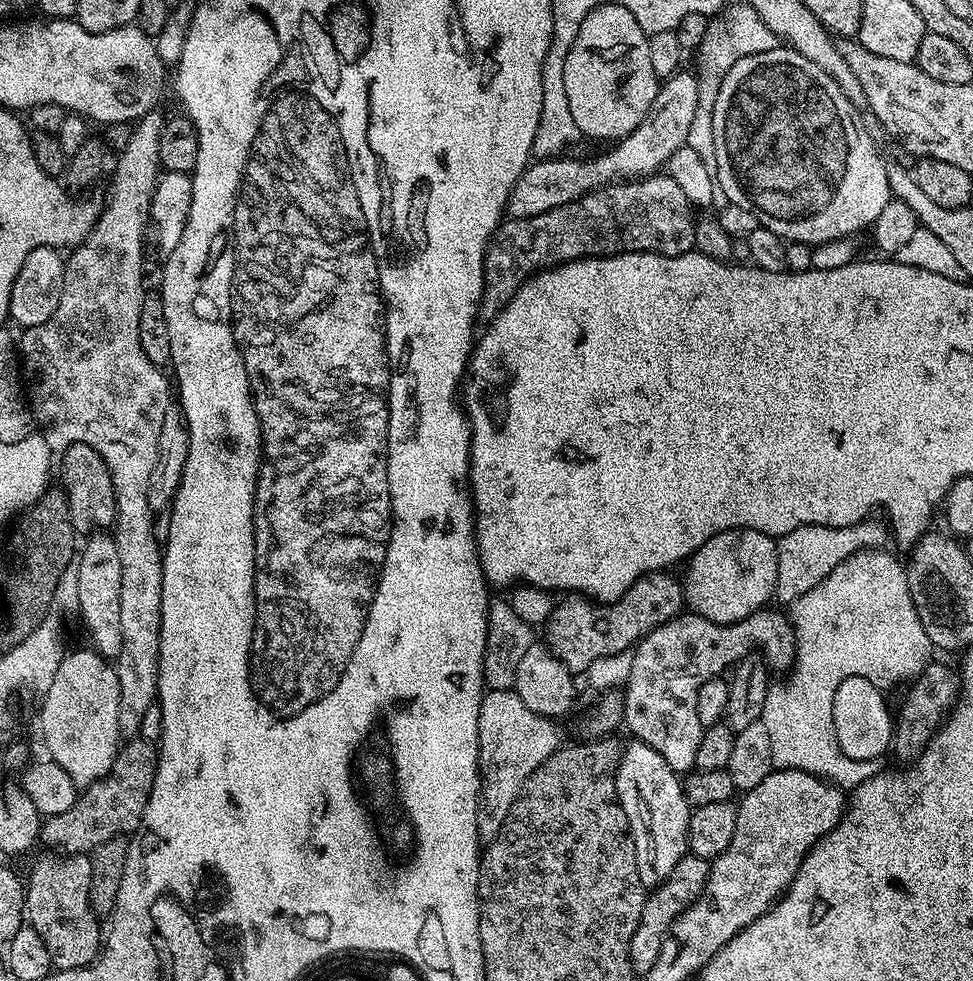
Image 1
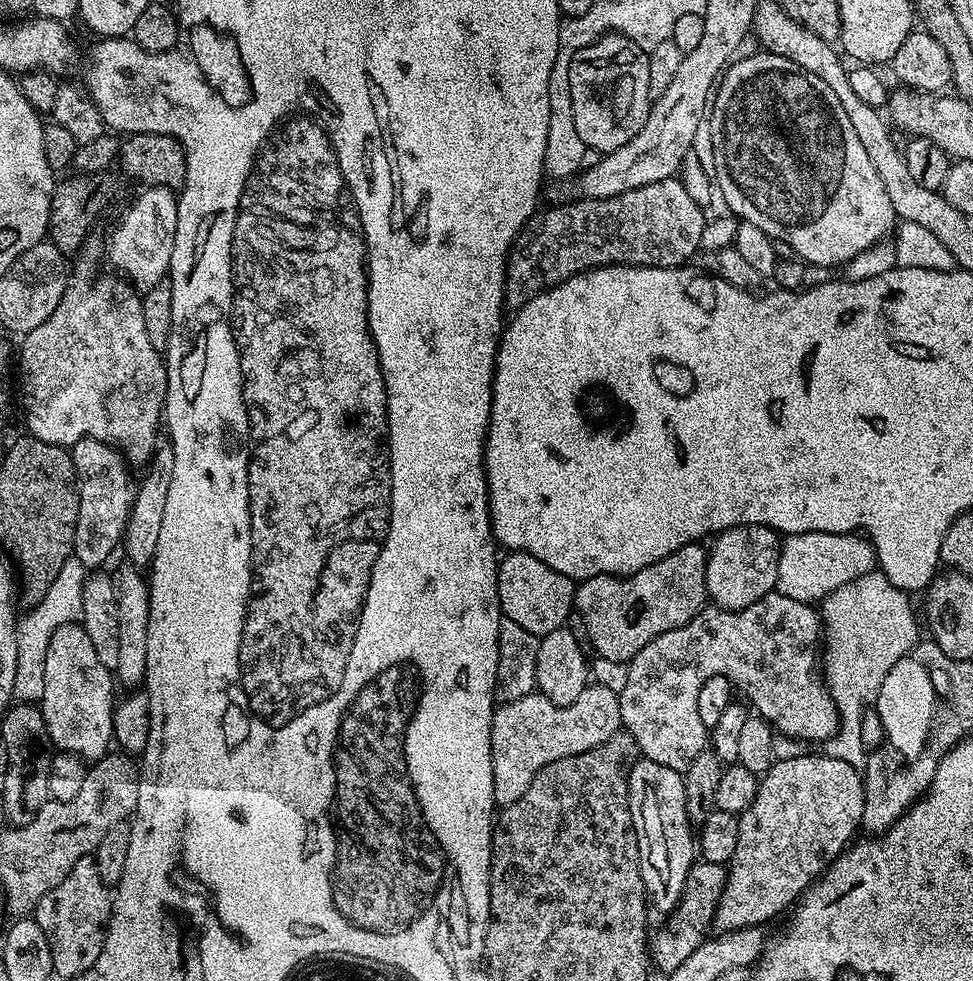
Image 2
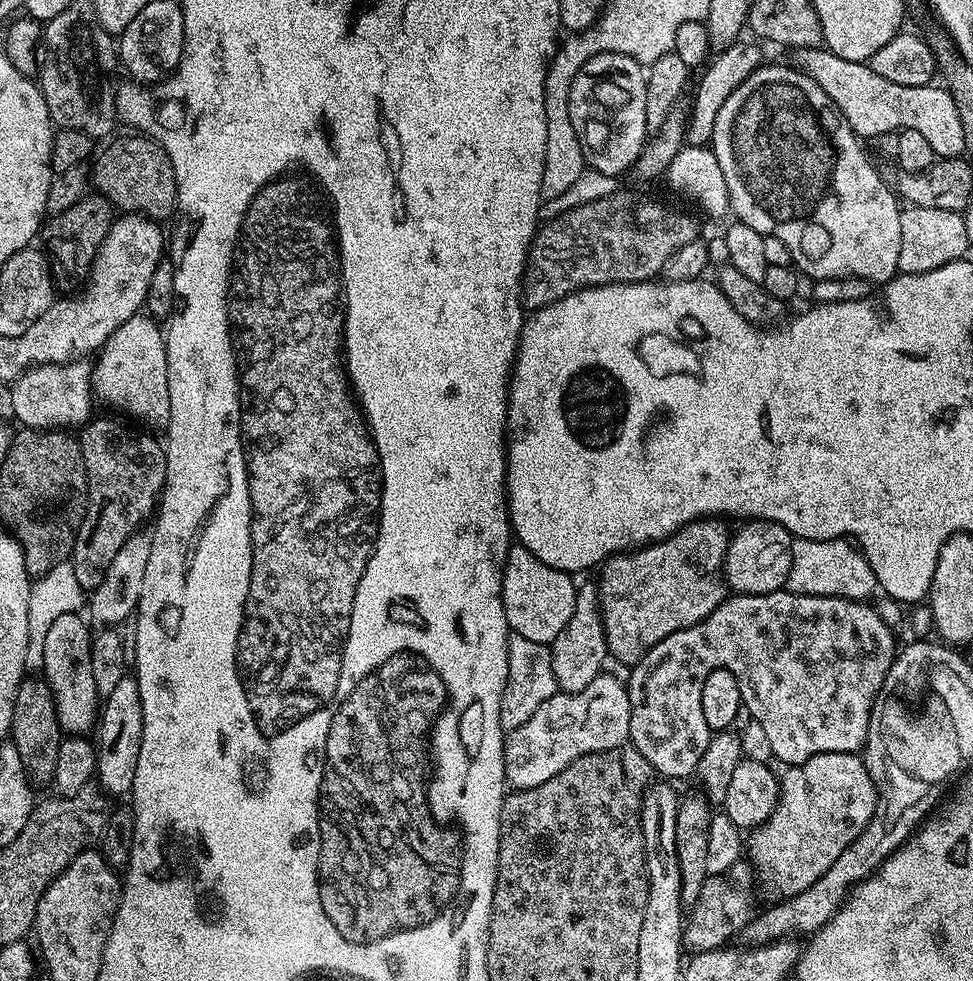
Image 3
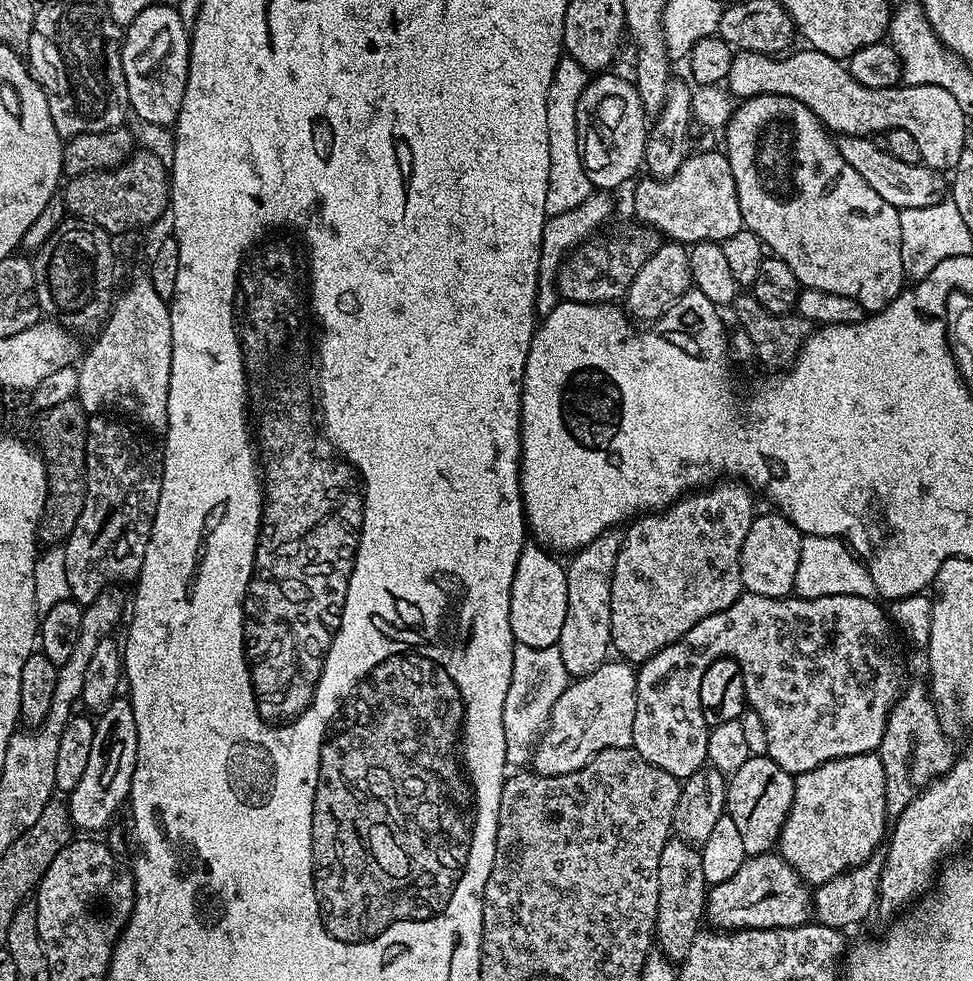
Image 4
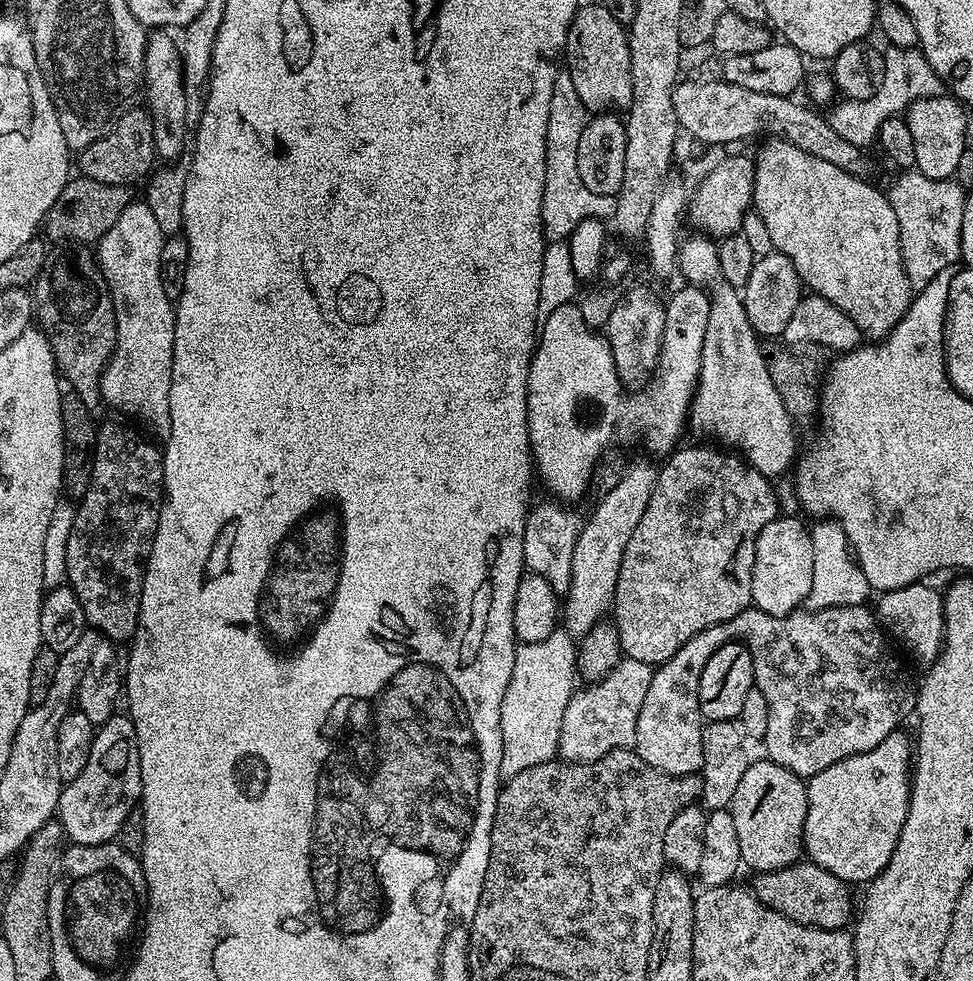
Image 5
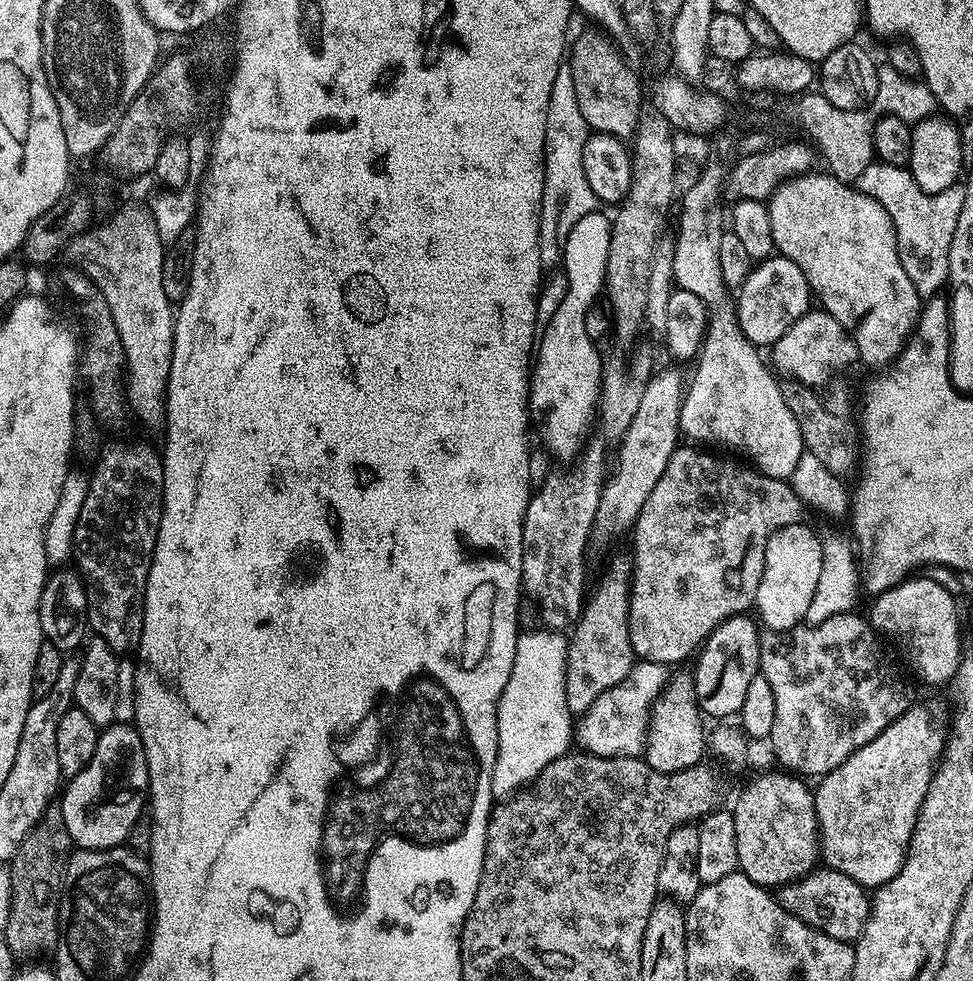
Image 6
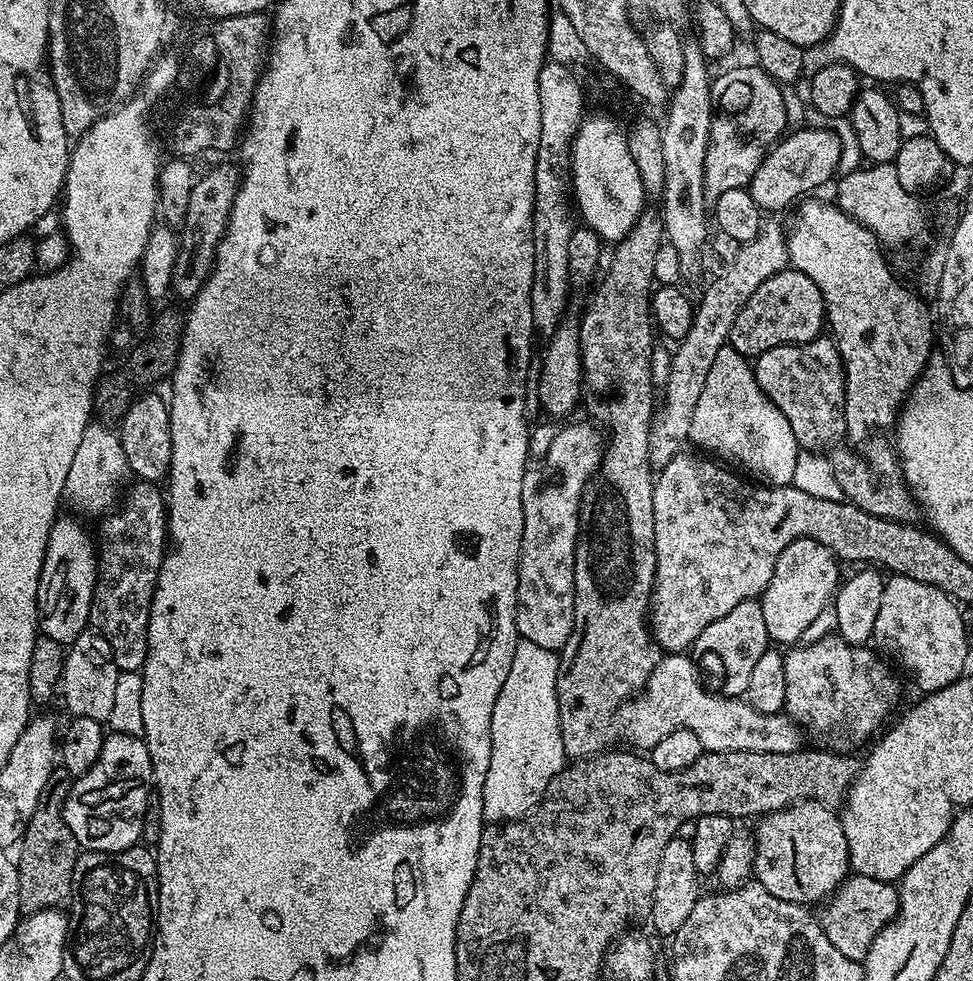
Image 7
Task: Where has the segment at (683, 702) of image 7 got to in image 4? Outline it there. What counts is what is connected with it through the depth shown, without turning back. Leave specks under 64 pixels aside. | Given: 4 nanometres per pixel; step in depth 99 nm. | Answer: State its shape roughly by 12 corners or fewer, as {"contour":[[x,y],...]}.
{"contour":[[637,669],[569,683],[530,761],[570,774],[632,747]]}

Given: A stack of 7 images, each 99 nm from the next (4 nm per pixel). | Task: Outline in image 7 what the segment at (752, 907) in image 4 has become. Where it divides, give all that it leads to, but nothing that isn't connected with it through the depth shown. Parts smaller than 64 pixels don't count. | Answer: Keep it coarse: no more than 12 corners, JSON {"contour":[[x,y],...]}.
{"contour":[[852,874],[818,919],[860,962],[895,918],[899,889]]}

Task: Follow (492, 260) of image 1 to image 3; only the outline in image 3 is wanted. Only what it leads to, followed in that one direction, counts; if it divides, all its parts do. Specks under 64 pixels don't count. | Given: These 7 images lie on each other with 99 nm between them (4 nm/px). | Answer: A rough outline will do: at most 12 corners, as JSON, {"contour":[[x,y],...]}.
{"contour":[[636,192],[550,219],[525,309],[659,277],[696,224]]}

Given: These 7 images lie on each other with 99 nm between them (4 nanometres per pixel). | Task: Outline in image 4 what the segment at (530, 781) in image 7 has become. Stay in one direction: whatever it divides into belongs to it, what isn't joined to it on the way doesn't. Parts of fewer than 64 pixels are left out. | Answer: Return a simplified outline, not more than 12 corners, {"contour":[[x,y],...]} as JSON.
{"contour":[[517,643],[502,726],[524,766],[570,677],[559,647]]}

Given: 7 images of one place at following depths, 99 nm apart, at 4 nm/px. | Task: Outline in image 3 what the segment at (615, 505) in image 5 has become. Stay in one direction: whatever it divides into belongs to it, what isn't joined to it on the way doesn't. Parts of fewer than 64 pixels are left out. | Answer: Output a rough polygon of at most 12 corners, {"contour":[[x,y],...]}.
{"contour":[[580,584],[550,644],[556,686],[586,690],[609,659],[600,594]]}

